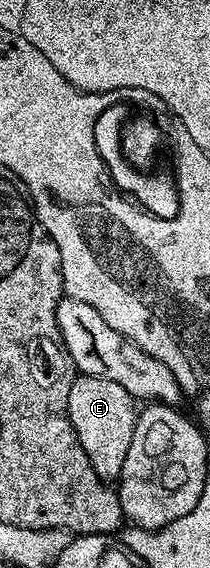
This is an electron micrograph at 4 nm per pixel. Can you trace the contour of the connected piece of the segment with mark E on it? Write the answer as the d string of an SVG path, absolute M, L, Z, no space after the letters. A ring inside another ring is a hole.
M87 373L75 376L72 391L68 391L68 415L76 431L76 439L80 439L80 447L84 447L88 463L92 463L92 471L96 471L104 482L117 482L124 471L124 459L128 459L128 447L132 447L134 434L134 405L135 398L124 391L120 383Z

